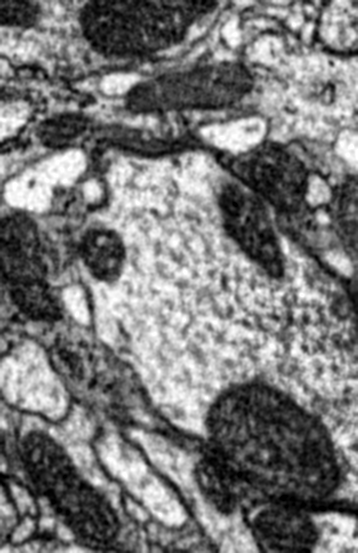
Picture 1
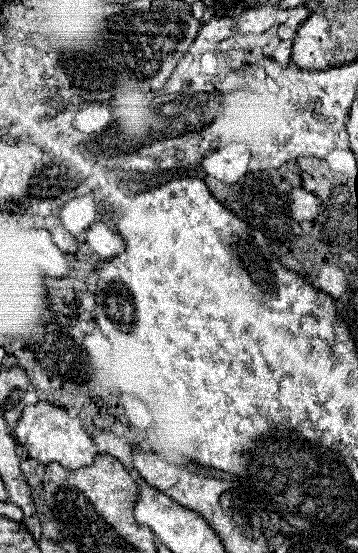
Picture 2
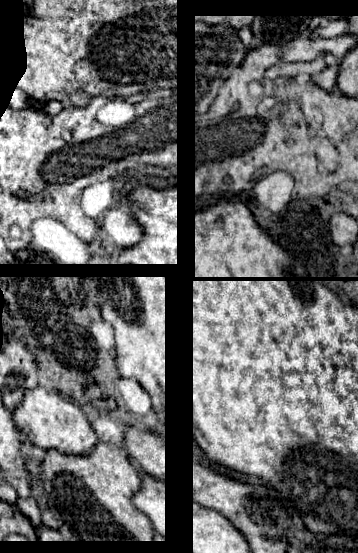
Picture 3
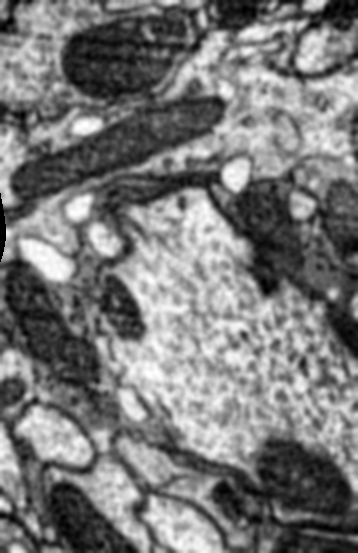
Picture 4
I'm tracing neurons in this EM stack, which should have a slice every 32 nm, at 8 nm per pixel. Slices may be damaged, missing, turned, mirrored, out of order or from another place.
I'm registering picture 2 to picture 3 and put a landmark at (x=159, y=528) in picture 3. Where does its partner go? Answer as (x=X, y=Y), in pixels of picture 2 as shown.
(x=164, y=542)

